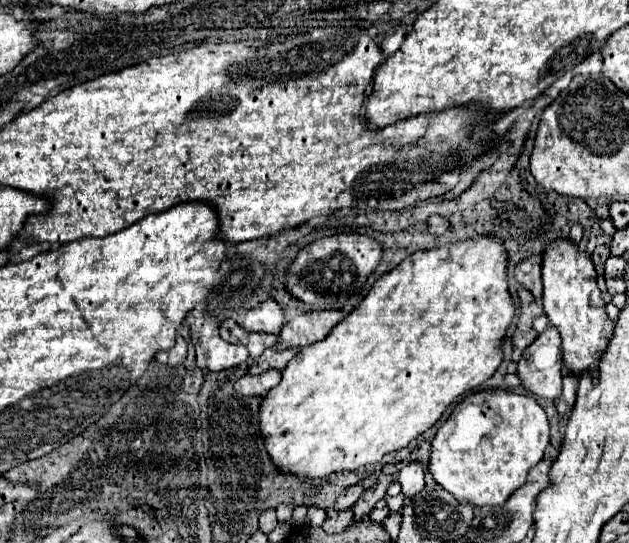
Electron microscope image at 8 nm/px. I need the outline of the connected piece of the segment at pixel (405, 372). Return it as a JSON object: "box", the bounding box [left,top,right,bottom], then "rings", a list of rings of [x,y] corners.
{"box":[258,236,514,482],"rings":[[[480,236],[480,238],[452,244],[448,248],[414,252],[392,272],[376,280],[370,294],[360,302],[360,306],[352,314],[348,314],[338,326],[334,326],[334,330],[322,342],[314,342],[314,346],[304,346],[286,364],[280,384],[262,398],[260,410],[258,410],[260,432],[264,436],[266,452],[270,454],[270,460],[274,462],[278,472],[294,474],[302,482],[312,482],[336,472],[354,472],[366,464],[376,464],[386,454],[408,446],[428,428],[432,428],[442,418],[442,414],[446,412],[450,404],[454,404],[464,394],[468,394],[468,390],[474,390],[482,382],[486,382],[502,362],[502,338],[508,324],[514,318],[514,302],[510,298],[508,284],[506,284],[506,266],[508,266],[508,256],[504,252],[502,240],[494,236]]]}

